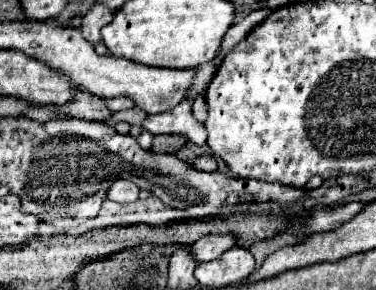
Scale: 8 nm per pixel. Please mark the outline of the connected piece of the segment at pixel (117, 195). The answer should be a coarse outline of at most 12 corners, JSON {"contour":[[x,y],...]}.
{"contour":[[131,180],[113,182],[107,198],[121,204],[135,202],[139,188]]}

